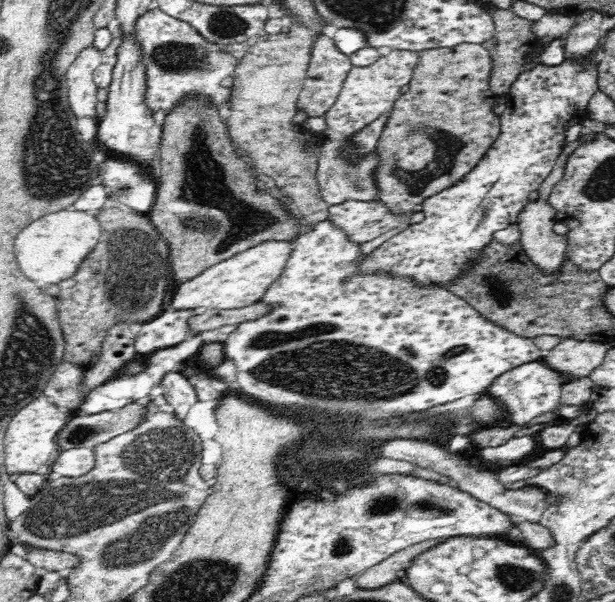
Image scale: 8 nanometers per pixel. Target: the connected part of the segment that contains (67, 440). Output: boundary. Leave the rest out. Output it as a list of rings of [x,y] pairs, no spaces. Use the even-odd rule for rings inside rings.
[[[134,402],[112,412],[90,416],[74,415],[58,437],[60,450],[78,447],[98,447],[117,435],[138,429],[148,419],[150,402],[146,405]]]

